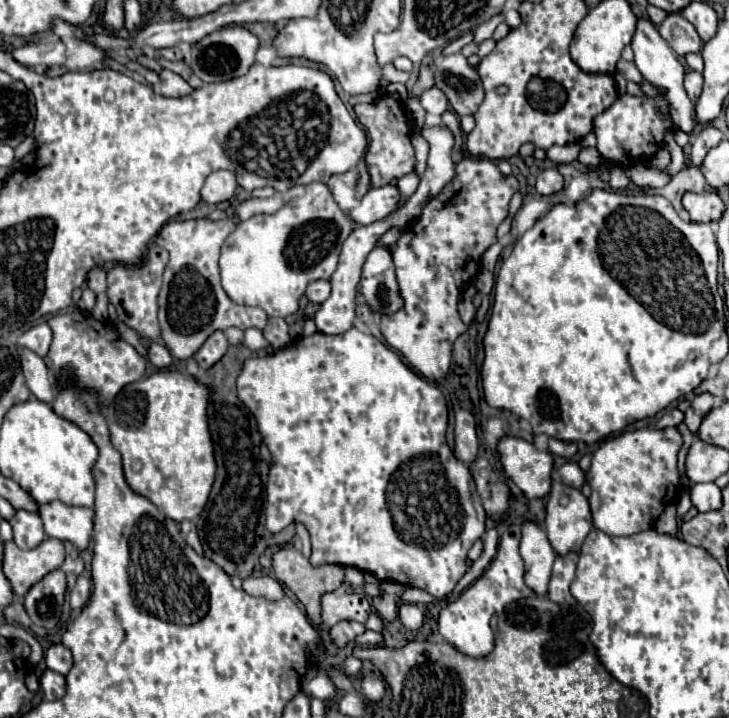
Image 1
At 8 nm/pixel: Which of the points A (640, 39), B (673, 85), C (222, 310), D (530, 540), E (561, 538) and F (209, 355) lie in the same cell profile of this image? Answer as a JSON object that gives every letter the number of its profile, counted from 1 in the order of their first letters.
{"A":1,"B":1,"C":2,"D":3,"E":4,"F":5}

